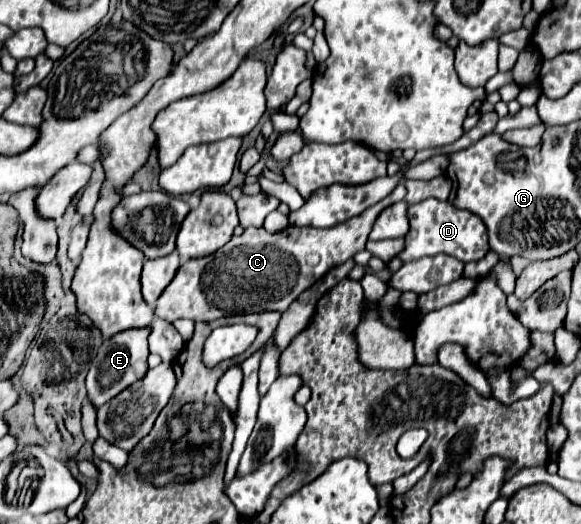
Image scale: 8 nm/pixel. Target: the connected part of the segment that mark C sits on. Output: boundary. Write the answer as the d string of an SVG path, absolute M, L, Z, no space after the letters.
M397 185L391 195L387 195L385 199L381 199L379 203L375 203L373 207L369 207L367 211L363 211L357 217L351 217L335 227L329 229L311 229L311 227L287 227L283 231L277 233L267 233L265 229L257 229L257 227L247 227L243 231L243 235L233 237L227 245L223 245L219 251L201 257L201 259L191 259L185 261L175 279L165 287L163 295L157 301L155 307L155 315L159 319L165 319L169 323L177 321L177 319L191 319L191 321L213 321L219 317L227 317L227 315L241 315L241 313L259 313L259 311L287 311L287 307L297 299L297 295L301 295L307 287L311 287L311 283L317 283L319 279L323 279L323 275L327 275L327 271L331 271L331 267L337 267L339 263L351 259L355 253L365 249L367 237L371 233L373 221L377 219L377 215L393 205L395 201L401 201L405 197L405 185Z

